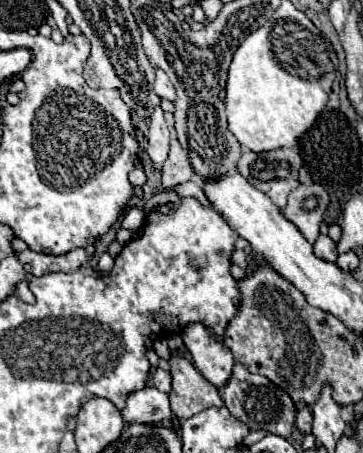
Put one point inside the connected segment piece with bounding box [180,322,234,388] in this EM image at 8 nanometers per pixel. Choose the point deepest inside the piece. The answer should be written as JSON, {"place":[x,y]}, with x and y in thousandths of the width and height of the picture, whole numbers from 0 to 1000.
{"place":[581,788]}

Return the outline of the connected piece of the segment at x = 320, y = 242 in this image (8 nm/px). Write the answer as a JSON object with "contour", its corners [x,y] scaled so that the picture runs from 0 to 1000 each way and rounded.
{"contour":[[[882,517],[871,539],[865,539],[865,561],[887,574],[904,574],[904,578],[926,578],[931,570],[931,556],[926,556],[926,534],[904,521],[904,517]]]}

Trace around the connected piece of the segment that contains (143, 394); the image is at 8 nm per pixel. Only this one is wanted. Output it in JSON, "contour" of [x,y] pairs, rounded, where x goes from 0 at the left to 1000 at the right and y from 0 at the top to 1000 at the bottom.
{"contour":[[[424,852],[369,861],[347,883],[336,918],[347,932],[468,932],[474,905],[463,870],[430,861]]]}

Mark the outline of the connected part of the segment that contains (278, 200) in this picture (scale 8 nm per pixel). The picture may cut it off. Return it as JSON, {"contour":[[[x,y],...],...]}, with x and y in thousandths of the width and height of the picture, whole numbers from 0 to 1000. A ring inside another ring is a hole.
{"contour":[[[766,327],[749,336],[705,340],[672,331],[656,380],[716,424],[727,424],[766,459],[788,455],[793,428],[826,411],[821,375],[832,349],[799,327]]]}

